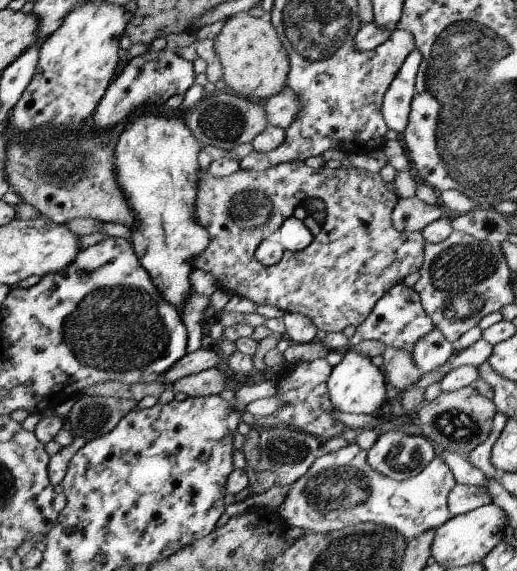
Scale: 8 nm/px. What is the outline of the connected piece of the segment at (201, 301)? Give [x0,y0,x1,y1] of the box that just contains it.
[180,291,209,353]

